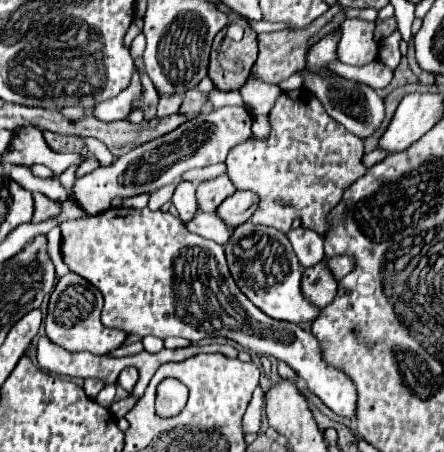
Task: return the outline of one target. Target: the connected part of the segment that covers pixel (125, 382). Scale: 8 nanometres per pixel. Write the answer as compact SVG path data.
M124 368L122 372L120 372L120 376L118 376L118 382L120 382L120 386L126 390L126 392L130 392L132 390L132 386L136 384L136 380L138 380L138 370L136 368Z

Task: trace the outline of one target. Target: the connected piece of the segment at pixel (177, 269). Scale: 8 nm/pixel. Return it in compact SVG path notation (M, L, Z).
M110 208L102 214L88 216L82 220L70 220L62 224L62 256L72 272L80 274L92 282L104 296L102 324L108 328L122 330L126 334L138 336L182 336L190 342L198 342L206 336L224 336L240 346L256 352L270 354L276 360L286 362L298 372L298 376L308 384L310 392L316 394L330 410L340 416L354 418L356 410L356 388L348 376L332 368L322 360L320 346L310 332L304 332L300 326L284 320L270 318L260 308L256 308L236 286L234 278L228 272L224 248L212 240L188 232L180 218L174 218L170 212L152 212L148 208Z

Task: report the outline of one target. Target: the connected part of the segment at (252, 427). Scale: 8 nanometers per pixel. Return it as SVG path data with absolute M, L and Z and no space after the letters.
M258 386L252 394L252 400L248 404L248 410L242 418L244 434L256 434L260 430L260 412L262 412L262 388Z

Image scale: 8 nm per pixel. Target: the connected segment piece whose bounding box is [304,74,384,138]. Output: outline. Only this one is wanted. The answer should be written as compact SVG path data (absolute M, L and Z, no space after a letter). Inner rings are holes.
M306 74L304 88L308 88L324 104L324 108L328 110L328 114L334 120L338 120L346 130L350 130L352 134L356 134L360 138L374 134L384 118L382 98L364 84L356 84L346 78L320 78L316 74Z

